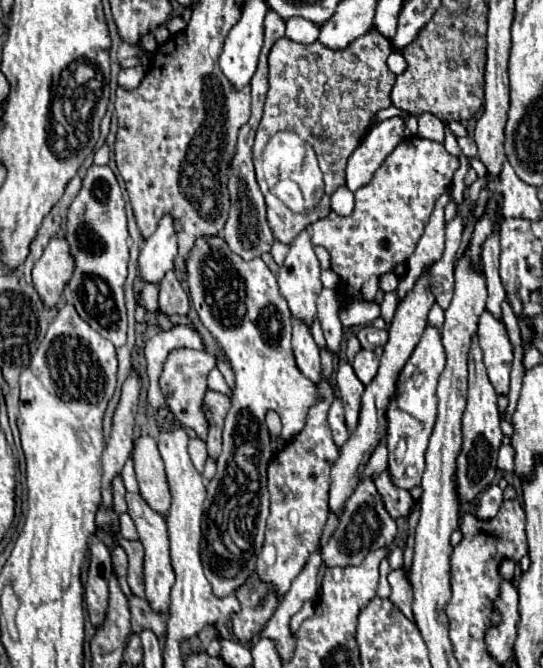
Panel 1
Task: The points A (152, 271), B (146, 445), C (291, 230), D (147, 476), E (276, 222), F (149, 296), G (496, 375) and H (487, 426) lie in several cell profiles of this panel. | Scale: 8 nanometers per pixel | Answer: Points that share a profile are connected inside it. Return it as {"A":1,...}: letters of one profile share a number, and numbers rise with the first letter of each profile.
{"A":1,"B":2,"C":3,"D":2,"E":3,"F":4,"G":5,"H":6}

